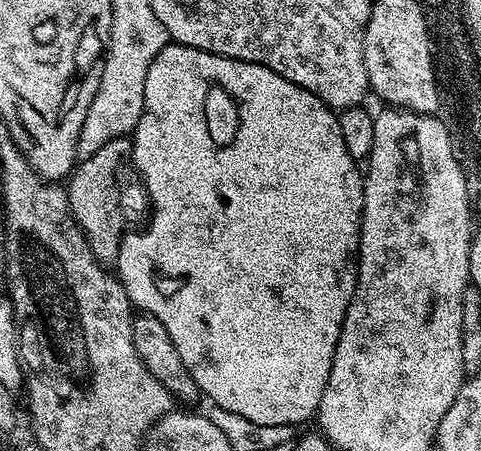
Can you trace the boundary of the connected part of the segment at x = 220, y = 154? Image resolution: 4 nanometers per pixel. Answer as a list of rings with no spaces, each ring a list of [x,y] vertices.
[[[183,43],[167,45],[156,53],[156,61],[152,61],[148,77],[144,77],[144,85],[148,88],[144,93],[144,109],[132,132],[133,162],[145,183],[152,214],[144,229],[123,237],[116,262],[116,274],[122,280],[122,287],[139,312],[156,317],[160,325],[168,329],[168,337],[172,337],[172,345],[176,345],[176,353],[180,353],[180,361],[184,361],[199,392],[205,398],[207,395],[213,406],[228,409],[228,413],[236,413],[244,417],[244,421],[252,421],[256,425],[294,427],[309,419],[311,422],[317,416],[320,397],[324,397],[324,385],[328,385],[346,310],[358,284],[358,238],[362,232],[364,175],[352,153],[344,149],[338,115],[327,103],[320,101],[320,97],[280,77],[280,73],[268,69],[263,63],[224,59]]]

